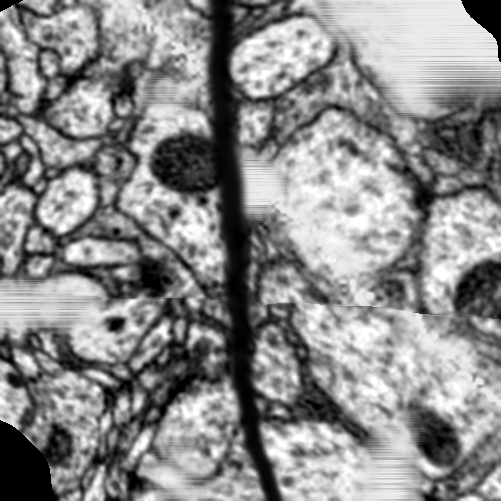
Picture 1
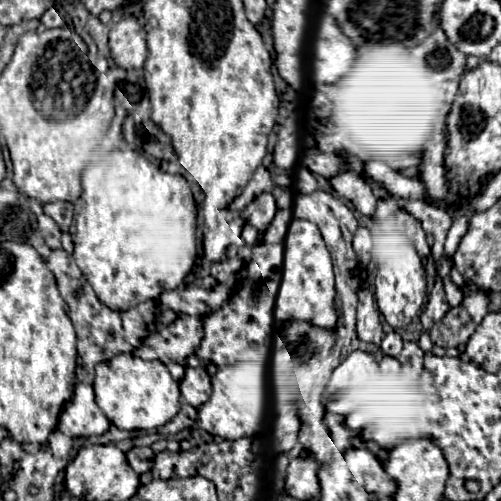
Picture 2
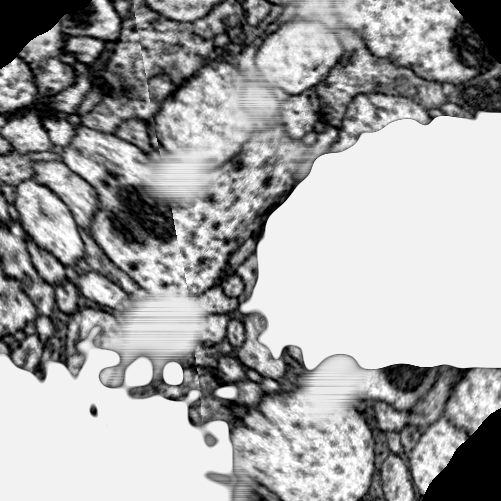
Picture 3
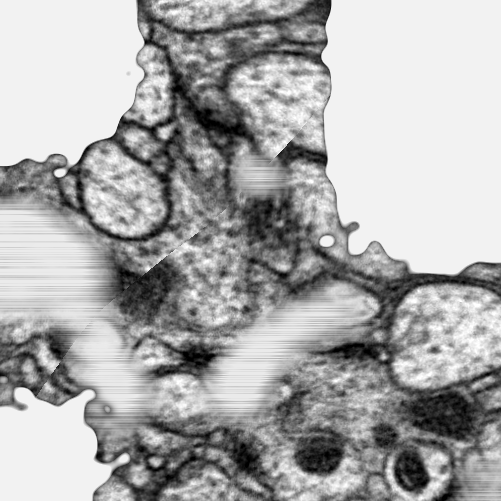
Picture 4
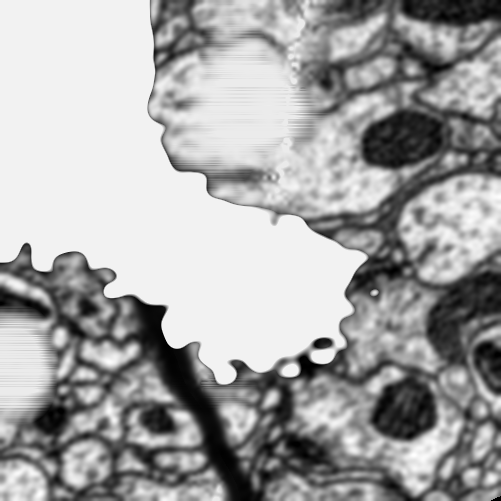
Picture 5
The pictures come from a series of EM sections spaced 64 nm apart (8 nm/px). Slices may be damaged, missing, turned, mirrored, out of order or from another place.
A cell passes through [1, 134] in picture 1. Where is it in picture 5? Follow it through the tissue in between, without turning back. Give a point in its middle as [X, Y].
[87, 461]

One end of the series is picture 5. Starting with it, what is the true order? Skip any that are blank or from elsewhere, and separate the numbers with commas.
5, 4, 2, 3, 1

